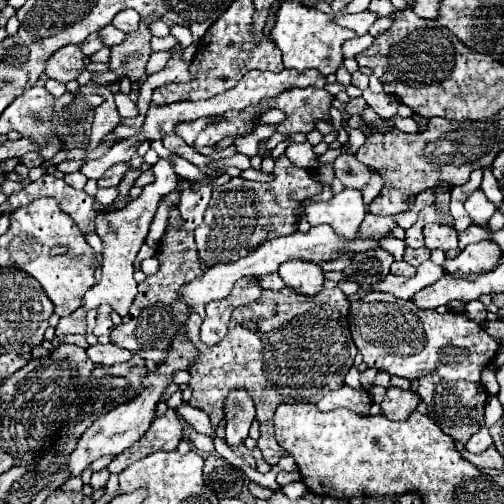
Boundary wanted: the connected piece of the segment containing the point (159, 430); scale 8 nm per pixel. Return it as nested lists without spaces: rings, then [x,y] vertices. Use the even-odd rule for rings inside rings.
[[[168,408],[164,416],[154,416],[154,422],[150,424],[148,432],[132,448],[118,454],[108,464],[108,470],[114,474],[120,474],[130,462],[134,462],[150,452],[176,450],[182,440],[182,432],[184,432],[184,424],[182,424],[178,412],[174,408]]]

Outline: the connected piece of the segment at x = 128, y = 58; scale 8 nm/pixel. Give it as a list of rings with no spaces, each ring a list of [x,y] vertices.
[[[150,14],[142,18],[140,28],[126,36],[122,44],[112,46],[110,56],[110,72],[102,72],[100,76],[92,76],[98,84],[108,86],[112,80],[118,80],[120,76],[128,76],[132,82],[140,80],[144,76],[144,66],[152,54],[150,41],[150,22],[160,20],[158,14]]]

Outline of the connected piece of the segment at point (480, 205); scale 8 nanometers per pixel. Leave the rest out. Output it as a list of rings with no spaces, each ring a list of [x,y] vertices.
[[[476,190],[474,194],[470,194],[468,200],[464,202],[464,206],[466,206],[466,212],[468,212],[474,226],[486,224],[490,220],[490,216],[494,214],[494,210],[496,210],[494,204],[484,196],[482,190]]]

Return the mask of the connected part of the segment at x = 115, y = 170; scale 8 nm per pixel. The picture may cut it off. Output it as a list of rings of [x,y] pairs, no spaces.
[[[118,164],[118,166],[110,166],[110,170],[106,170],[106,174],[98,180],[98,186],[100,188],[112,188],[112,186],[118,186],[118,182],[122,180],[124,172],[128,170],[128,164]]]

